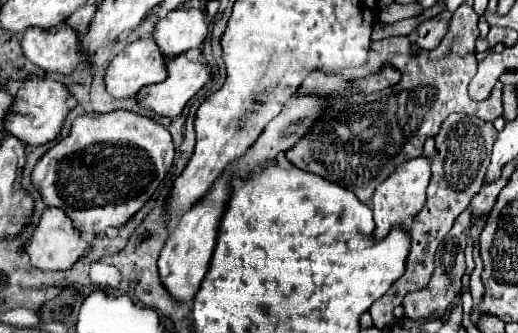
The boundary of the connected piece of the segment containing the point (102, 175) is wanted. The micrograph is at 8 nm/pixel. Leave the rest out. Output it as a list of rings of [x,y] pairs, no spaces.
[[[111,111],[111,113],[87,113],[75,119],[69,137],[61,139],[49,149],[33,169],[33,185],[41,191],[47,207],[63,209],[77,229],[89,235],[101,235],[109,227],[123,227],[157,191],[167,177],[175,157],[171,133],[151,117],[135,111]]]

